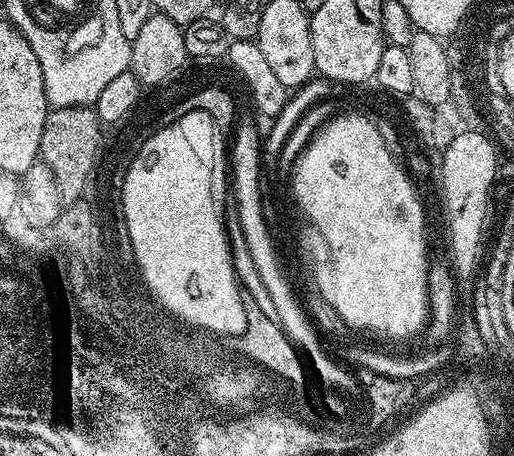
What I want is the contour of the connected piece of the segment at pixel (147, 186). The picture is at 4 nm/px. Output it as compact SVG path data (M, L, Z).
M168 122L162 123L153 135L144 137L140 150L126 170L122 186L123 214L137 270L142 279L153 285L161 300L174 311L189 317L189 320L205 324L206 328L217 328L241 336L248 322L240 298L242 285L237 282L237 272L233 269L235 252L225 249L221 232L226 226L217 223L210 203L210 168L217 161L209 160L209 166L201 164L183 134L173 130Z

